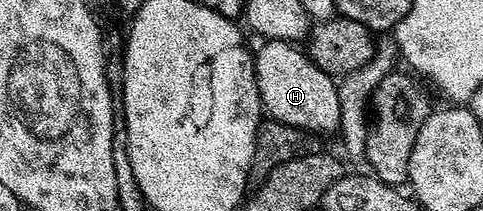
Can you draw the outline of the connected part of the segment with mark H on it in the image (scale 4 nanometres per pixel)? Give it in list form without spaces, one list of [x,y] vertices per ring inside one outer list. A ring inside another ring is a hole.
[[[265,40],[254,55],[254,73],[263,110],[271,120],[316,135],[337,132],[341,121],[338,85],[335,78],[315,65],[295,44]]]

